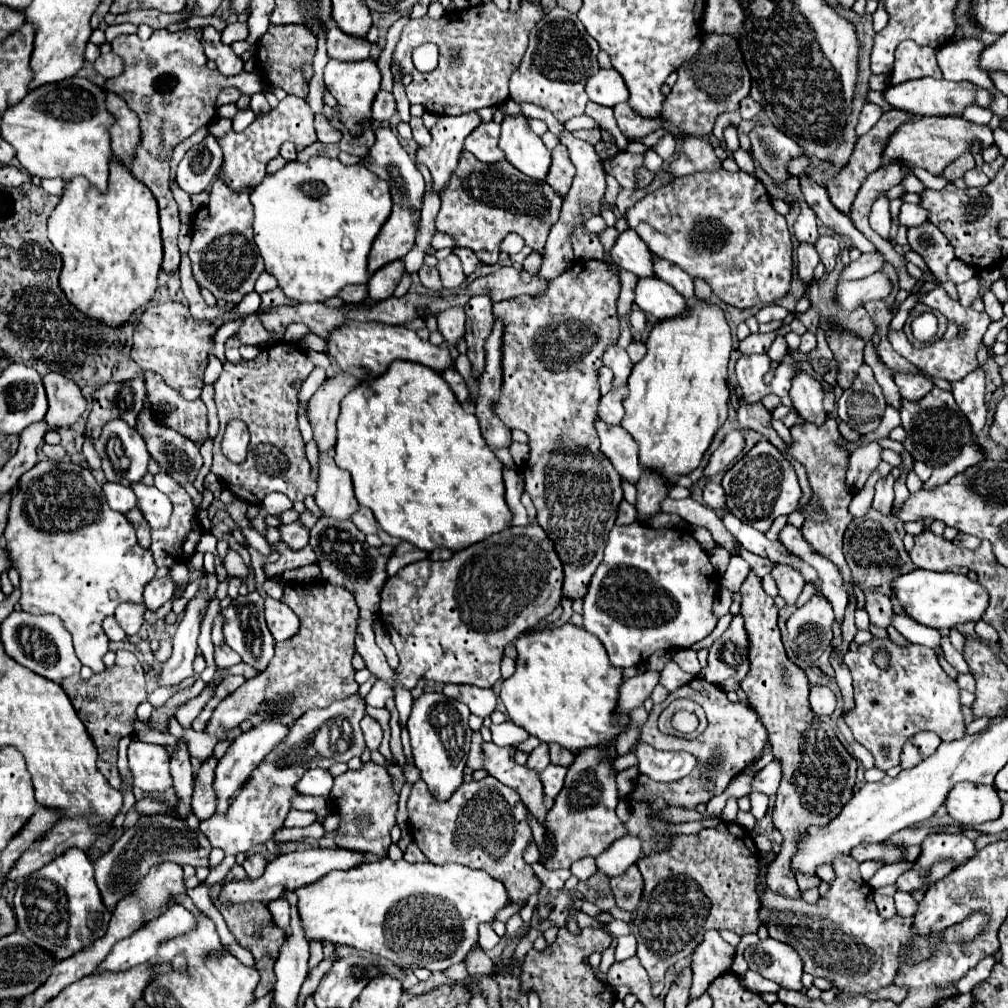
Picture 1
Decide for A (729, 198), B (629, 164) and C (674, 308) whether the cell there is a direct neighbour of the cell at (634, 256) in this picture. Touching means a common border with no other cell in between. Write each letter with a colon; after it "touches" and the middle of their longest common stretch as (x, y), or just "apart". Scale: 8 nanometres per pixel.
A: touches (642, 240)
B: apart
C: touches (647, 277)

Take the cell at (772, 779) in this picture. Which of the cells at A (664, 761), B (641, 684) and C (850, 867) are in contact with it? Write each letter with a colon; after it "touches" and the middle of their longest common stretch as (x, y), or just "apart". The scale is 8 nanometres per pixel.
A: apart
B: apart
C: apart

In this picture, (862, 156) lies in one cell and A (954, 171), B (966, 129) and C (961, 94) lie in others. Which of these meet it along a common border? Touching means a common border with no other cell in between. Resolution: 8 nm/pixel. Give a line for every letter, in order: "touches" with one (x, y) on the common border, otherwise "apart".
A: apart
B: touches (889, 137)
C: touches (902, 110)

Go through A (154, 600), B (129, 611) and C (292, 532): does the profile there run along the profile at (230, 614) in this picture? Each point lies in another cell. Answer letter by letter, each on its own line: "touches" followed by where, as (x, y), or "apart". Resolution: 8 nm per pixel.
A: apart
B: apart
C: apart

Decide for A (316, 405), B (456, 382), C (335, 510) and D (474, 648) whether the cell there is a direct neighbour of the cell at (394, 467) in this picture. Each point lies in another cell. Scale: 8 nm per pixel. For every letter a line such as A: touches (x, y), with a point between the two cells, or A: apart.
A: touches (339, 413)
B: touches (452, 391)
C: touches (350, 475)
D: touches (482, 540)

